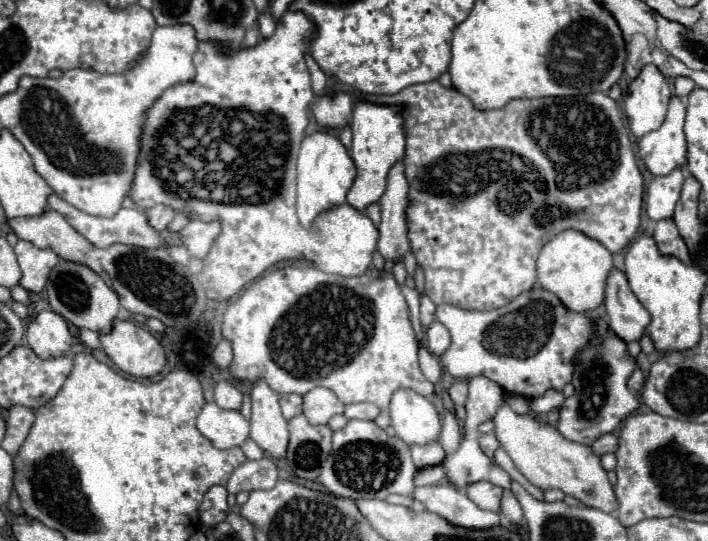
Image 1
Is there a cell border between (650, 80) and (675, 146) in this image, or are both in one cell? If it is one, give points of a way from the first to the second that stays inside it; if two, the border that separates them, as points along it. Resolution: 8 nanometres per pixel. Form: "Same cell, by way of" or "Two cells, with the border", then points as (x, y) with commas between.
Two cells, with the border (636, 140), (645, 136), (648, 132), (653, 132), (660, 128), (666, 119), (669, 101), (673, 95)

